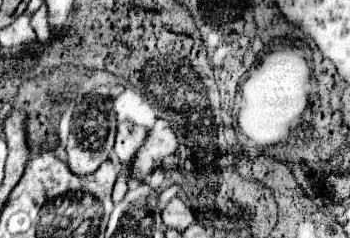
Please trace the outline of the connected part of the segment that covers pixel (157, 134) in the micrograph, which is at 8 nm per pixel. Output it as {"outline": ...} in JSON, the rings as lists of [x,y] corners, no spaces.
{"outline":[[[158,119],[156,125],[150,129],[146,143],[140,147],[134,163],[130,165],[132,175],[136,179],[142,179],[146,173],[154,171],[156,167],[162,167],[162,161],[170,157],[176,151],[176,147],[178,147],[178,139],[170,123]]]}

